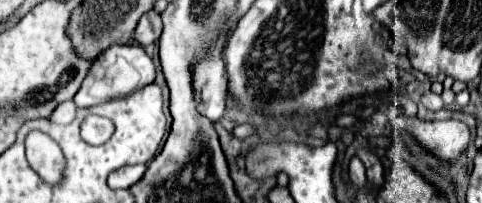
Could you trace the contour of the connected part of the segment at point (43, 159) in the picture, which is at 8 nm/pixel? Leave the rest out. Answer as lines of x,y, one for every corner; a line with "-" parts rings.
33,130
25,138
25,146
27,162
40,178
48,184
59,183
65,170
65,158
57,148
59,144
45,132

